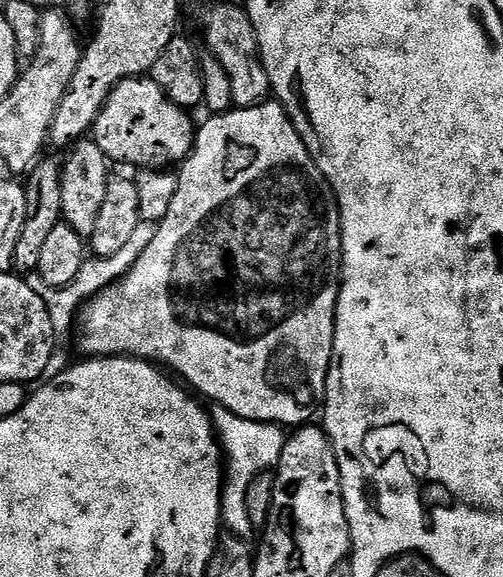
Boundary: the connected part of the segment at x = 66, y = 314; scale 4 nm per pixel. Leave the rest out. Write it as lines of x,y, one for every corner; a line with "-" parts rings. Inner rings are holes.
141,221
140,225
135,227
134,234
131,235
130,241
126,242
126,246
122,248
116,255
109,257
88,258
83,267
79,269
78,275
71,281
65,288
51,288
43,281
43,277
38,273
26,274
26,281
31,291
35,291
43,303
47,306
47,313
51,318
51,327
54,333
54,347
51,353
51,360
47,364
40,382
45,384
55,379
56,375
59,375
65,369
67,369
71,363
69,358
69,349
66,345
66,334
70,331
72,325
74,328
75,318
78,316
80,309
84,306
85,302
92,300
94,297
101,293
105,288
109,288
117,280
128,273
131,266
134,265
136,259
139,259
139,255
147,249
148,244
155,239
155,231
158,224
153,221

